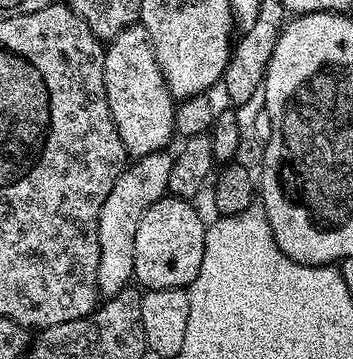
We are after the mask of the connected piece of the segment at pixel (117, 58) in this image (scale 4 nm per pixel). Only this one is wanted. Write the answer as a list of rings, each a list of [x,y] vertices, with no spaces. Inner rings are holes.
[[[140,26],[126,27],[121,30],[116,37],[114,37],[110,43],[103,49],[102,52],[102,71],[104,73],[104,96],[108,100],[108,112],[112,116],[112,122],[116,127],[117,138],[120,140],[121,145],[124,148],[125,153],[129,157],[139,158],[145,156],[150,152],[156,152],[159,150],[167,149],[169,146],[168,139],[173,139],[174,129],[172,127],[172,114],[174,111],[174,101],[171,96],[168,95],[168,88],[164,85],[164,79],[160,73],[160,68],[156,64],[156,56],[152,53],[152,45],[143,29]]]

